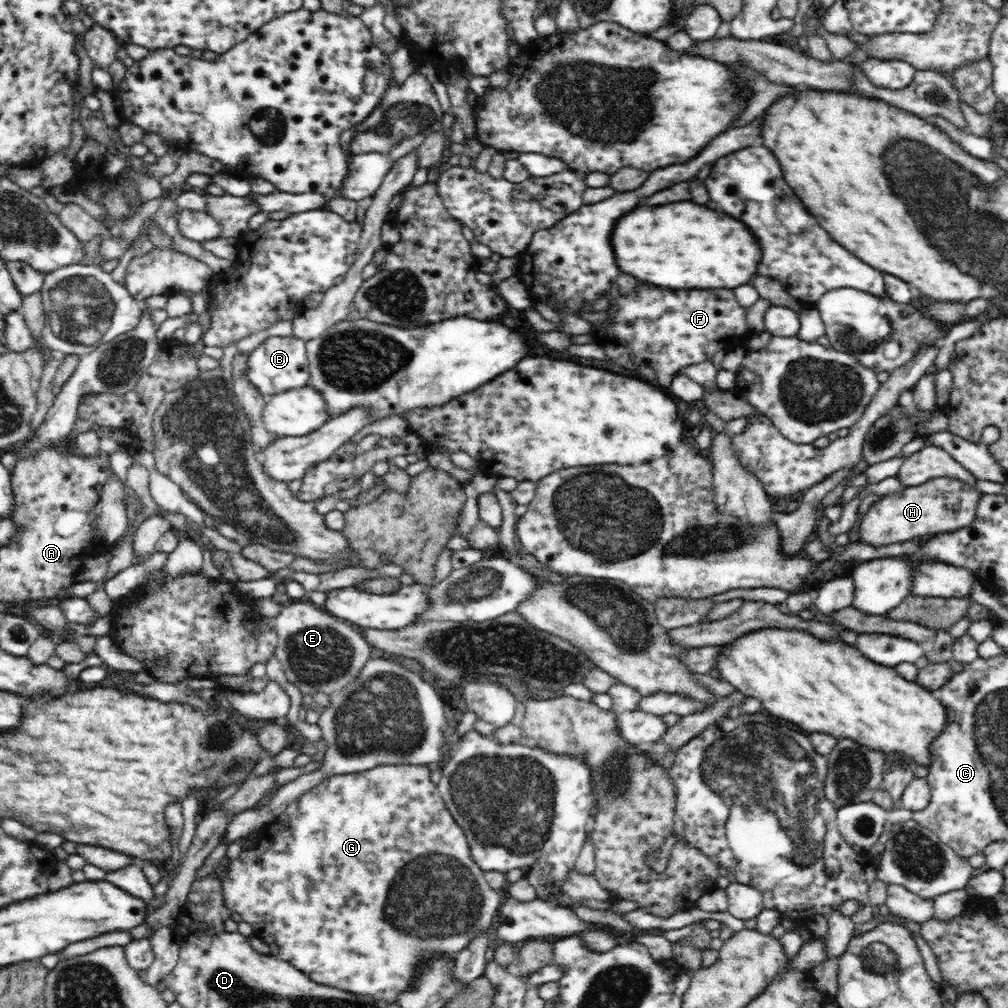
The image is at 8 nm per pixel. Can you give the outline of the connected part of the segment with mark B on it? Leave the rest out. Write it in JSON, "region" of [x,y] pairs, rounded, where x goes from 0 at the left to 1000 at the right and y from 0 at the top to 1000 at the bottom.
{"region":[[[292,333],[265,335],[246,351],[242,372],[246,374],[246,379],[254,383],[256,389],[262,394],[270,394],[273,391],[288,386],[297,386],[308,381],[309,373],[305,360],[303,338]]]}

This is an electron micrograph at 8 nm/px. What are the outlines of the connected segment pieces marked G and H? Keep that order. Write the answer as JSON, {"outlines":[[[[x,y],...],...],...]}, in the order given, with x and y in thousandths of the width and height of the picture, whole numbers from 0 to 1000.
{"outlines":[[[[387,758],[361,764],[360,767],[341,767],[321,772],[315,780],[288,796],[275,813],[260,821],[249,841],[229,853],[220,873],[223,899],[229,906],[236,906],[240,914],[250,918],[253,929],[266,937],[267,947],[286,954],[312,974],[394,996],[395,988],[411,976],[417,963],[415,958],[436,947],[453,949],[468,933],[494,915],[495,902],[500,895],[500,886],[485,879],[480,869],[481,863],[468,852],[464,831],[448,811],[434,779],[427,775],[427,767],[425,759]]],[[[941,473],[925,474],[925,476],[914,482],[902,483],[895,486],[895,488],[879,491],[875,494],[869,493],[869,499],[853,514],[846,526],[846,530],[848,534],[856,539],[861,539],[861,541],[867,543],[875,543],[904,537],[907,534],[919,532],[919,530],[948,528],[964,520],[973,492],[974,489],[970,488],[968,484],[964,485],[962,481],[951,475]]]]}

